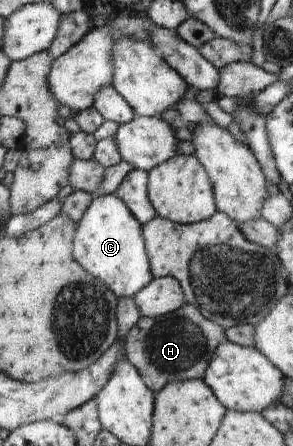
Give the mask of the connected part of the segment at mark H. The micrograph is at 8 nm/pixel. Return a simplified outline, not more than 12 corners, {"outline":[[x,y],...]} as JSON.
{"outline":[[184,304],[141,317],[124,356],[155,394],[202,379],[225,330]]}

